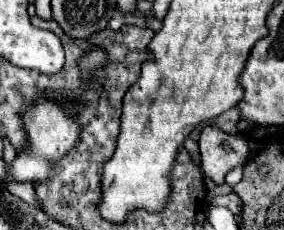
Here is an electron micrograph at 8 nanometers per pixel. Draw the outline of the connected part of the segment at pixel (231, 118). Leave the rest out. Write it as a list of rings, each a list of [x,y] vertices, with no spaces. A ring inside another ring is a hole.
[[[230,108],[228,112],[224,112],[218,118],[210,120],[210,124],[220,128],[220,130],[224,130],[224,132],[228,132],[228,134],[238,134],[238,130],[236,130],[238,120],[240,120],[240,110],[238,108]]]

